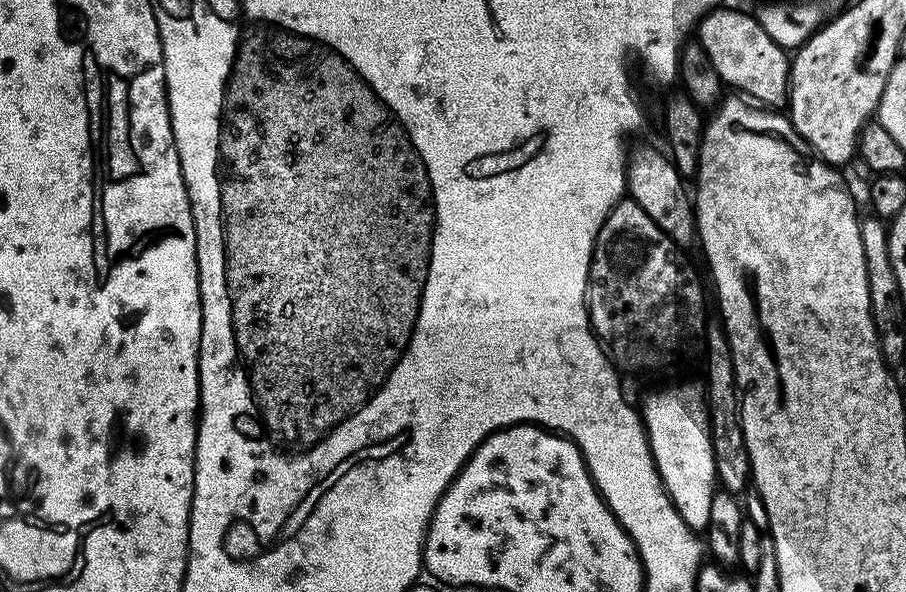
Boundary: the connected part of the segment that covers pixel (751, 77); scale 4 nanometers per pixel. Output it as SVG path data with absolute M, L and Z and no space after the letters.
M717 6L700 17L699 32L700 46L724 86L729 89L737 88L740 91L737 93L764 106L783 105L787 101L790 83L789 53L778 46L778 42L774 42L774 38L770 38L766 30L762 30L759 19L753 13L751 16L750 13L739 12L736 8Z

